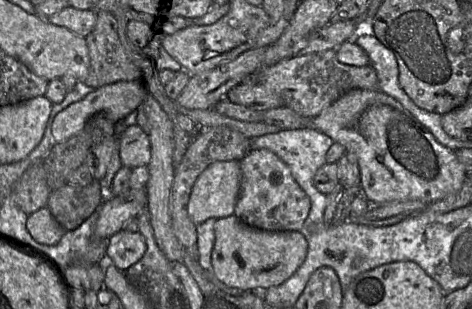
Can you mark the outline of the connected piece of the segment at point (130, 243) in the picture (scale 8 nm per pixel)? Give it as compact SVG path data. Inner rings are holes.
M121 230L108 239L106 254L125 272L142 259L146 250L146 241L140 232Z

